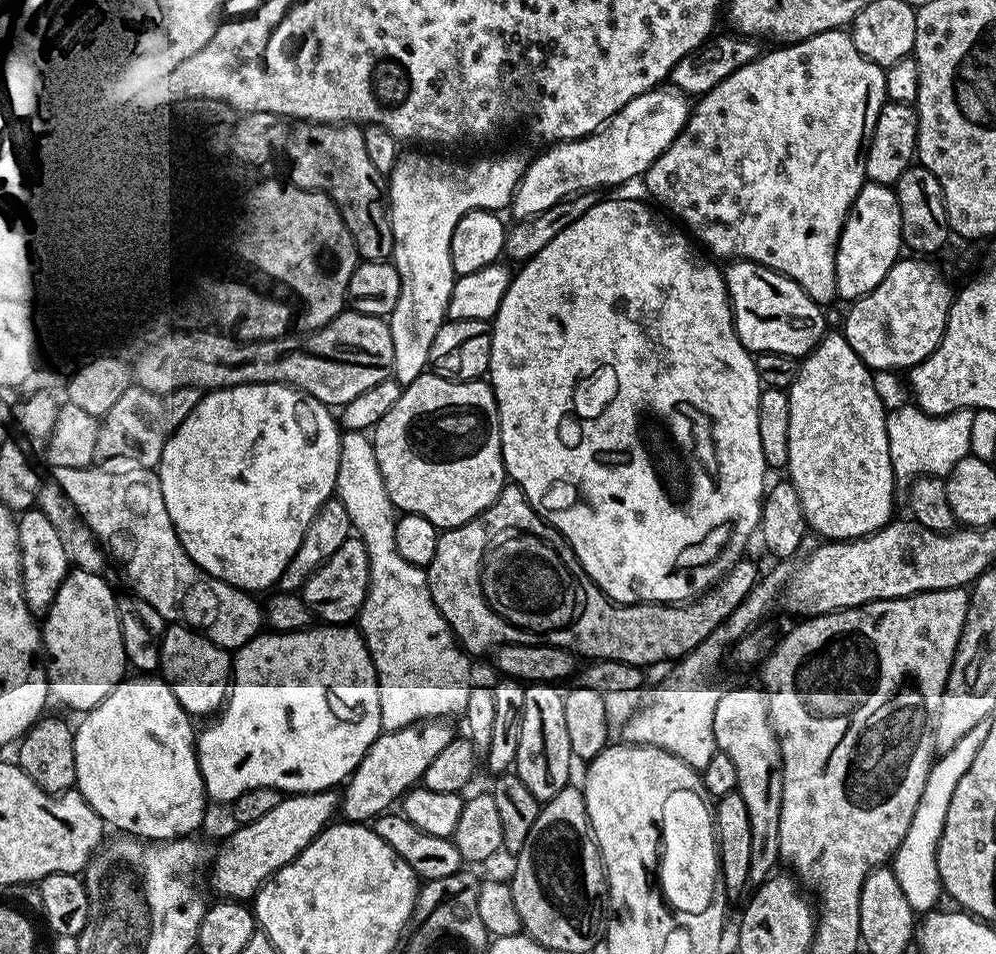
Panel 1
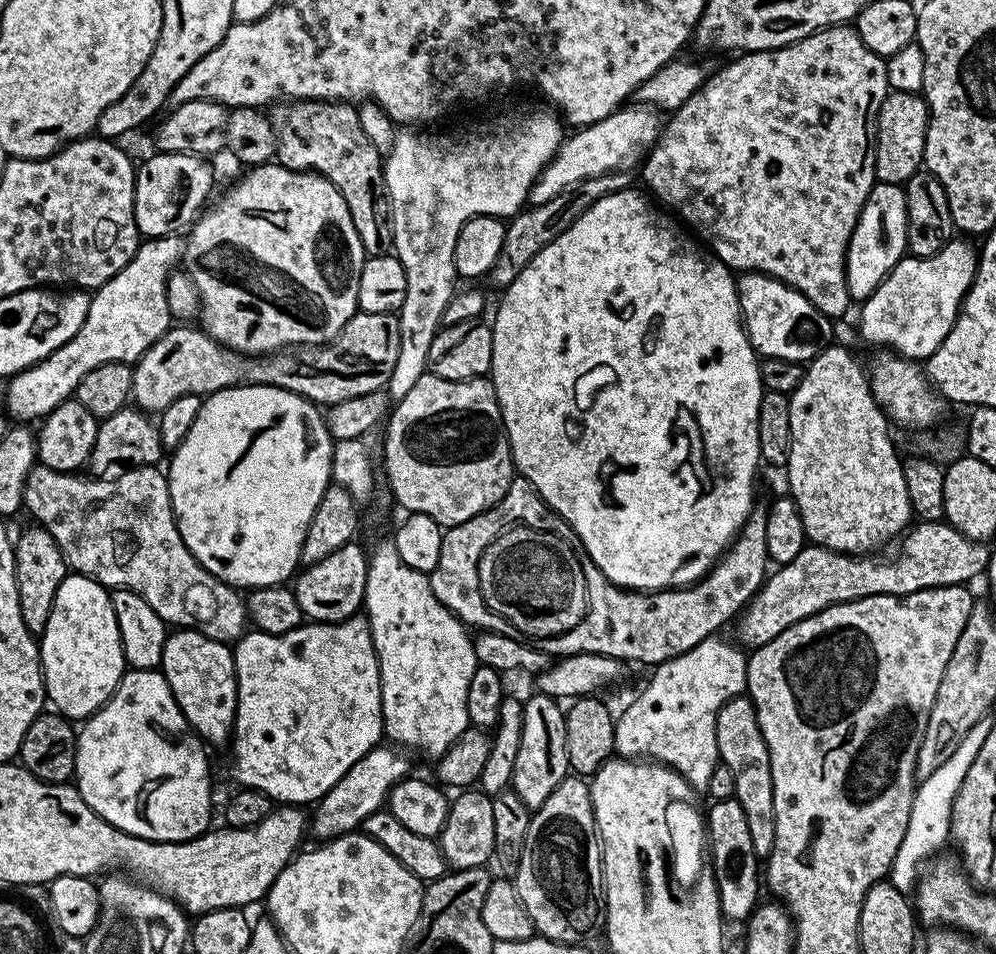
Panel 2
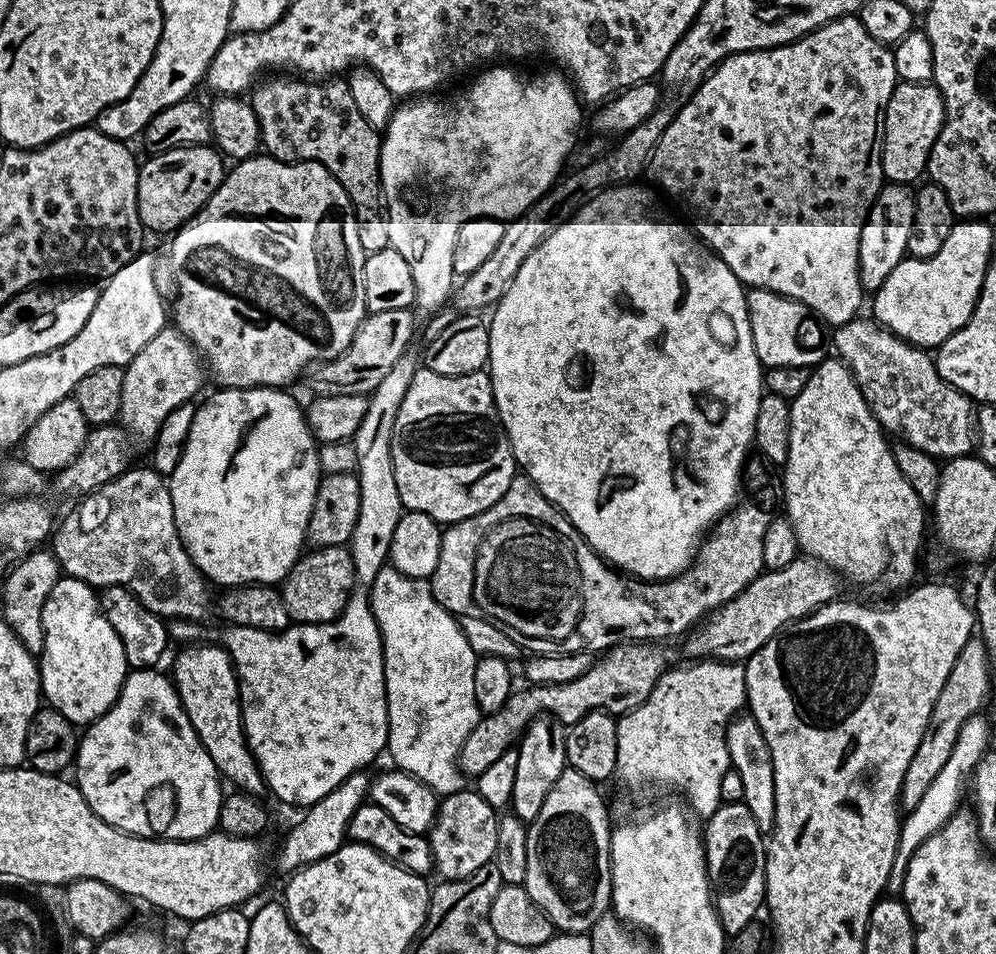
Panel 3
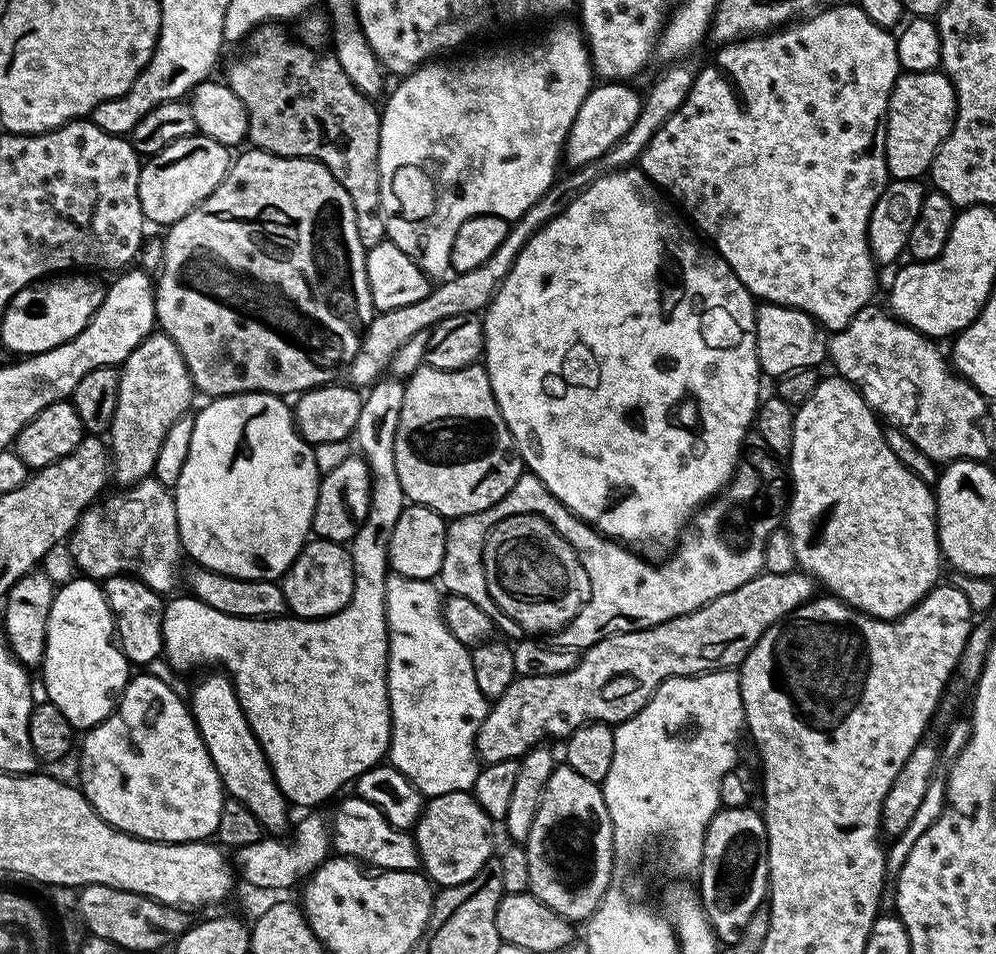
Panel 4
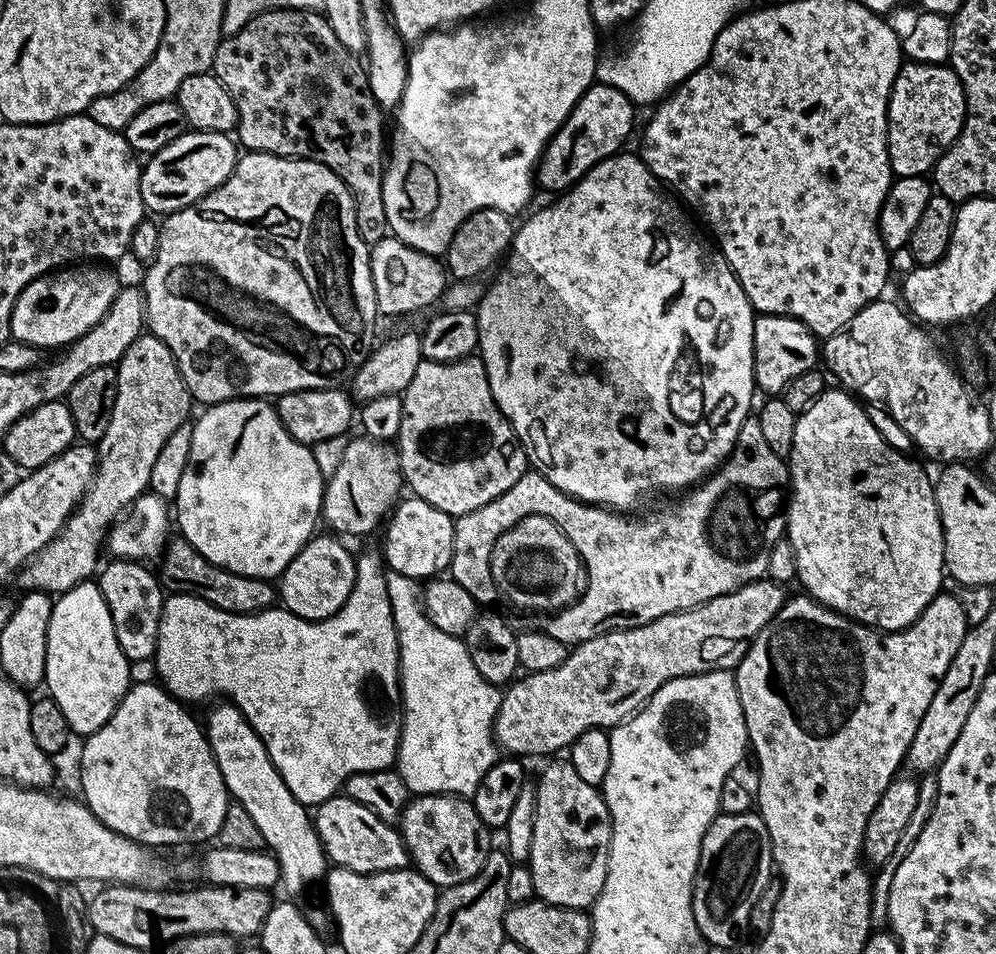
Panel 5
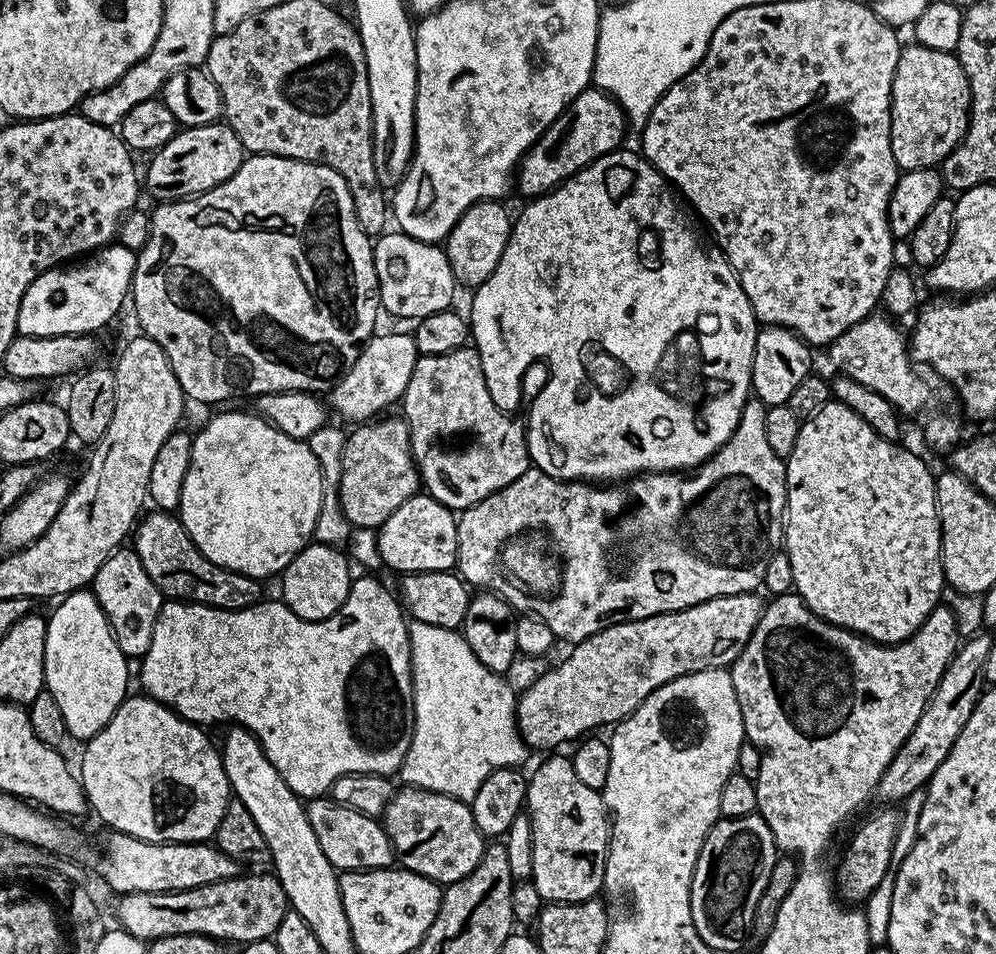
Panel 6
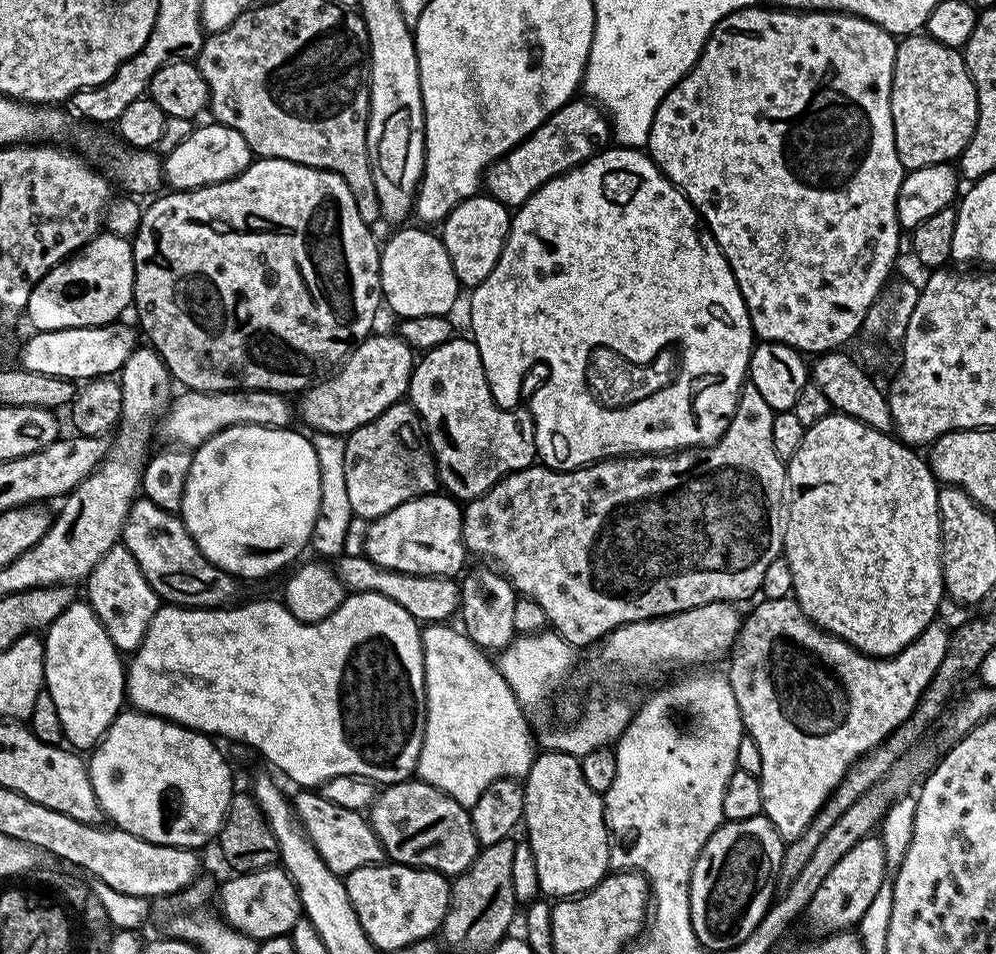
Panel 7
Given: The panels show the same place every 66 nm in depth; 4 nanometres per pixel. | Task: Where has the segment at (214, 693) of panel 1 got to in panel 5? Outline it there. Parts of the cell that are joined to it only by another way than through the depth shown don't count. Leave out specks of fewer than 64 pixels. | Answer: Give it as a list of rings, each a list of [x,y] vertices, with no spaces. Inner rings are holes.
[[[220,702],[208,716],[206,735],[228,787],[229,797],[243,806],[246,814],[254,818],[259,839],[266,843],[267,851],[280,863],[279,883],[288,892],[300,892],[315,880],[323,881],[330,864],[326,859],[320,833],[308,817],[309,809],[300,804],[278,774],[262,738],[248,725],[248,720],[231,702]]]

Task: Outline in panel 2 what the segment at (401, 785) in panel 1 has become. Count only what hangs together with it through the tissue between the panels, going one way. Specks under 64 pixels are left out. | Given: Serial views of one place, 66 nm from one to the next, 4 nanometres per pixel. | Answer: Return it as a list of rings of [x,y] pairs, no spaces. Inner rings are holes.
[[[384,747],[371,748],[365,756],[358,758],[358,762],[354,762],[354,766],[350,766],[350,770],[346,770],[346,774],[338,778],[338,782],[334,782],[332,789],[316,801],[316,813],[311,813],[310,816],[310,832],[317,836],[317,841],[333,840],[347,832],[357,831],[364,820],[370,818],[370,814],[385,807],[394,785],[409,775],[408,760],[404,757],[407,755],[395,747]]]

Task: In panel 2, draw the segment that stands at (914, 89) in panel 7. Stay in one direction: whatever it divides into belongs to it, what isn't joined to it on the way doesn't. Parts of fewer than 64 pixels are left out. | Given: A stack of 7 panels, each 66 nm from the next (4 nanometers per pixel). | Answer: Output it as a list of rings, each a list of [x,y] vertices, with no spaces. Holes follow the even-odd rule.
[[[889,91],[876,123],[876,179],[882,184],[907,184],[924,163],[928,130],[928,101],[914,92]]]

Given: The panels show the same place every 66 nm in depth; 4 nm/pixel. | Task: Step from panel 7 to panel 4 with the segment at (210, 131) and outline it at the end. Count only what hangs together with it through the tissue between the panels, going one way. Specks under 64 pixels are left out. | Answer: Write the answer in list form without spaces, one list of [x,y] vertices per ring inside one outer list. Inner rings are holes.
[[[193,134],[166,146],[158,154],[147,157],[140,165],[138,202],[149,225],[171,226],[190,210],[197,208],[226,178],[234,159],[233,153],[222,142],[209,136]]]

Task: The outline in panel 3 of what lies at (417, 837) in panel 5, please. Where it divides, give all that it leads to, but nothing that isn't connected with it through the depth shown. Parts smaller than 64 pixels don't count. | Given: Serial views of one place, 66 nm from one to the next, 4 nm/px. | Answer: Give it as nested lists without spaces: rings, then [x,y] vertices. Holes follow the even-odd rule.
[[[461,790],[443,797],[436,809],[436,820],[427,833],[432,847],[432,863],[444,880],[461,880],[484,864],[493,863],[498,842],[498,812],[475,790]]]

